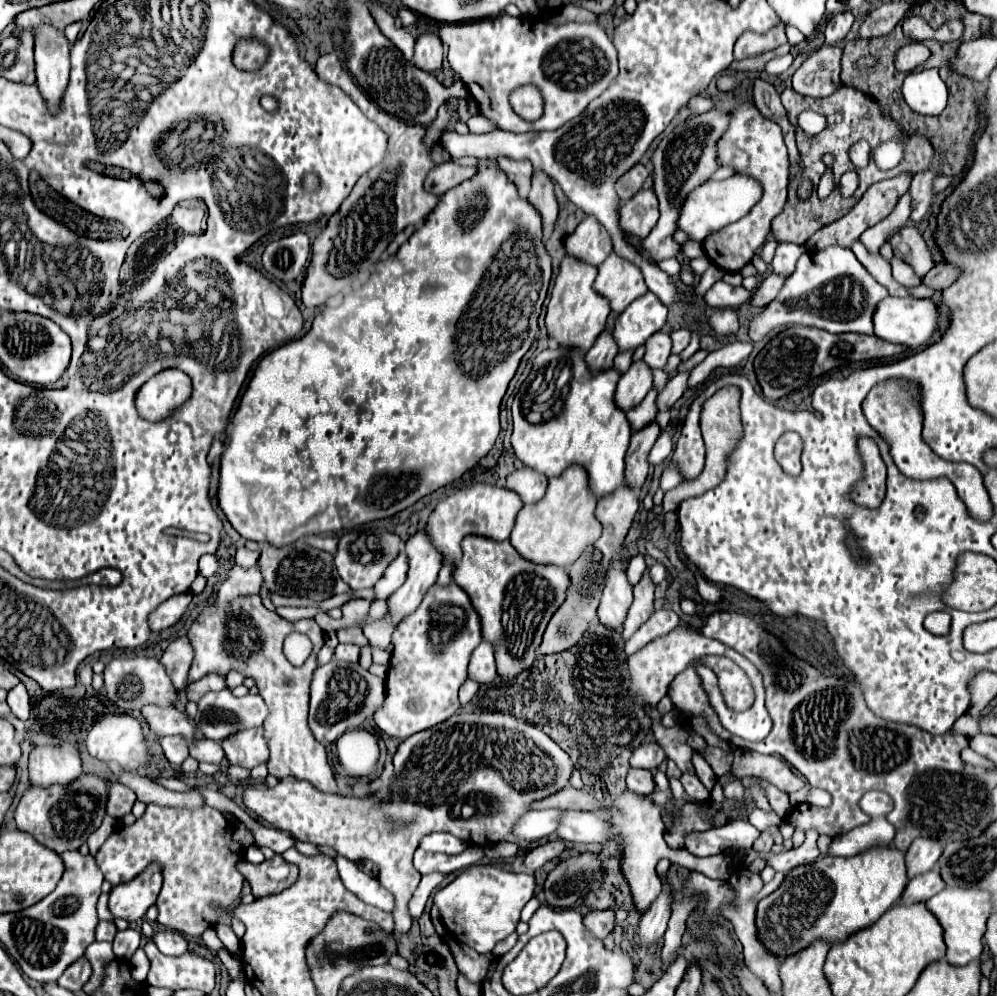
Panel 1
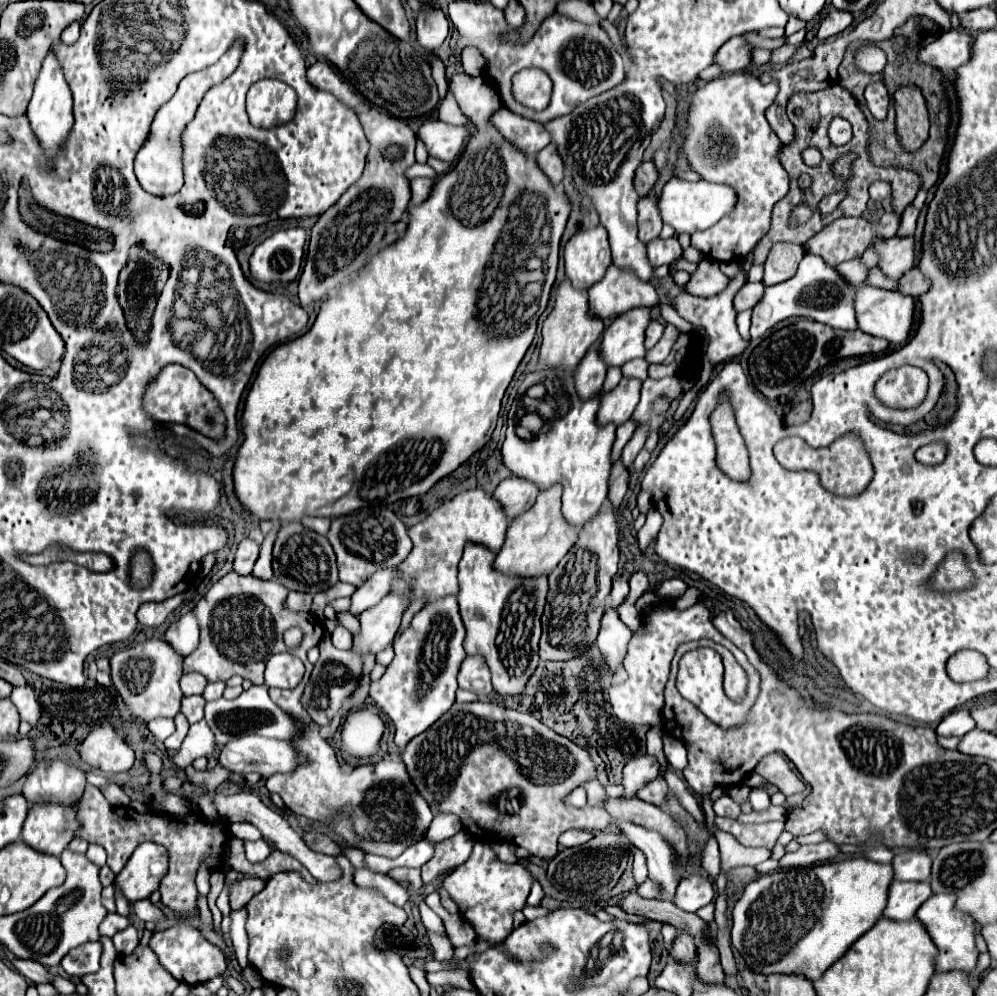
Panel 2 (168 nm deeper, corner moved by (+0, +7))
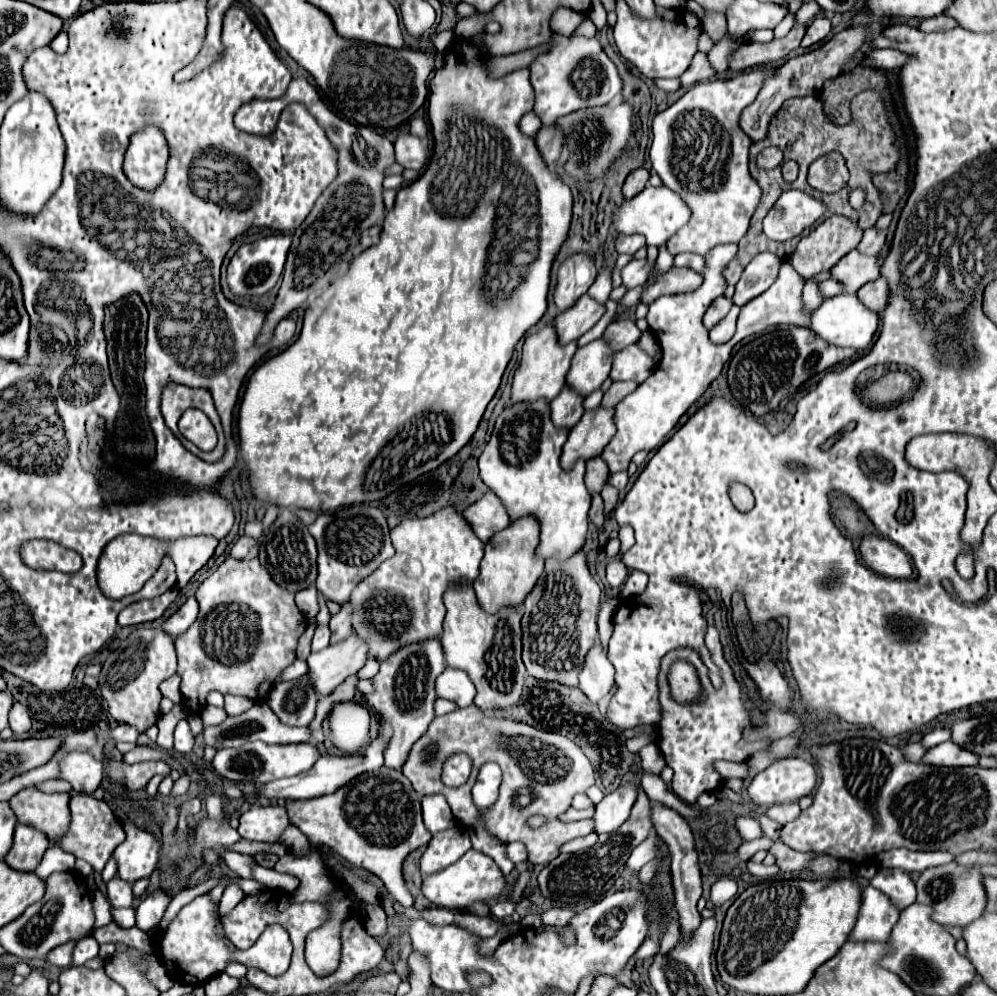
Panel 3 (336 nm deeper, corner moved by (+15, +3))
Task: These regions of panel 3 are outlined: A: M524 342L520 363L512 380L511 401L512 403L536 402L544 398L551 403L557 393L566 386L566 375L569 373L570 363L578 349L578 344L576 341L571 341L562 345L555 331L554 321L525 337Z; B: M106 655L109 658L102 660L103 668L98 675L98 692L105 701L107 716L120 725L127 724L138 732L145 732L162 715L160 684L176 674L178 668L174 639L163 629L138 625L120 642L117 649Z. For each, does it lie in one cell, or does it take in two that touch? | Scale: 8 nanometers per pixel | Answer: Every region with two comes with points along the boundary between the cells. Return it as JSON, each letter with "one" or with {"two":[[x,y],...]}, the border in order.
{"A":"one","B":"one"}

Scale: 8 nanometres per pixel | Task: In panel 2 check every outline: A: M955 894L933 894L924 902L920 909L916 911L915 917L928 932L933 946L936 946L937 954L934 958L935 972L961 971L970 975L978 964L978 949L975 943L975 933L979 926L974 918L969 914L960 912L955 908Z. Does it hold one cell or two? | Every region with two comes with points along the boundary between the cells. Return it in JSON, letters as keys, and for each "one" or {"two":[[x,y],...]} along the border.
{"A":"one"}

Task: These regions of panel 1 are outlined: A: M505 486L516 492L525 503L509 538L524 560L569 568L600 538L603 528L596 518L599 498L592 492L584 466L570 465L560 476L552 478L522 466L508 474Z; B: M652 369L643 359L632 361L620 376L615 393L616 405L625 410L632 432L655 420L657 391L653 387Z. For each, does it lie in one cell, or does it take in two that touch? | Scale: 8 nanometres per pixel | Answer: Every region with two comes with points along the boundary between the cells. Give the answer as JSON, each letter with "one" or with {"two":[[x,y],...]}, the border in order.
{"A":{"two":[[549,478],[545,493],[537,501],[525,504]]},"B":{"two":[[653,388],[639,401],[626,412]]}}

